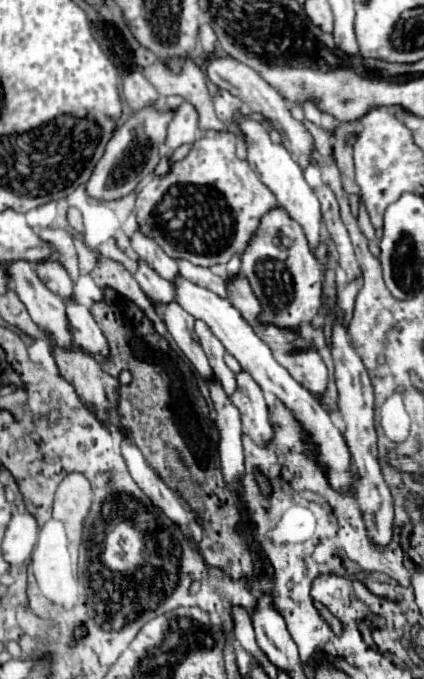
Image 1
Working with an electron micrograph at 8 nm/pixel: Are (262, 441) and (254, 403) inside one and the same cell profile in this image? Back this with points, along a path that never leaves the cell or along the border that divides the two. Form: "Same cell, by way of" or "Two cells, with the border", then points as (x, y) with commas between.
Same cell, by way of (258, 439), (258, 430)

